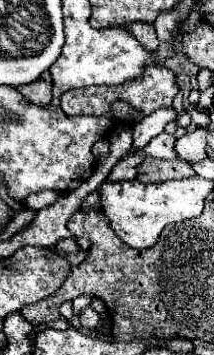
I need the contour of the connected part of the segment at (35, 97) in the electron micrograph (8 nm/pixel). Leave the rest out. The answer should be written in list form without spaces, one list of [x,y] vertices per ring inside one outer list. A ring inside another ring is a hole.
[[[35,81],[35,83],[29,83],[29,85],[23,85],[17,89],[27,101],[31,103],[37,103],[37,105],[49,105],[53,95],[51,95],[51,83],[47,81]]]

